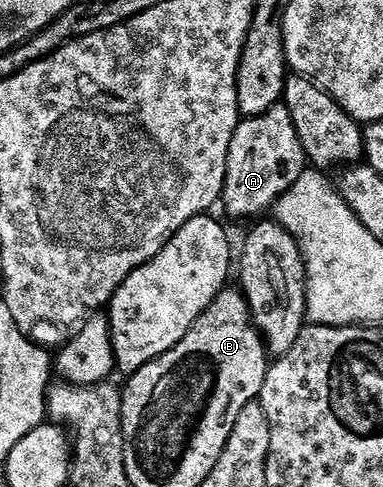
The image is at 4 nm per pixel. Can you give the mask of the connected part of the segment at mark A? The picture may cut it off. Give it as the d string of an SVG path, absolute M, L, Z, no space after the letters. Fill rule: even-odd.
M286 108L244 118L232 134L228 171L224 177L222 206L232 218L252 218L268 210L304 174L306 159L294 120Z

